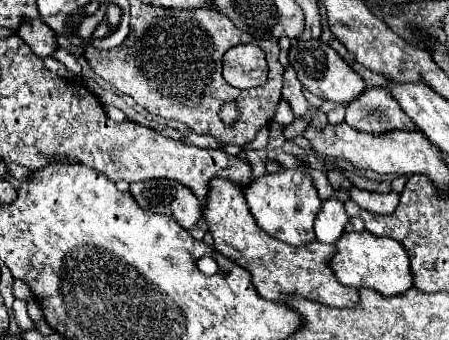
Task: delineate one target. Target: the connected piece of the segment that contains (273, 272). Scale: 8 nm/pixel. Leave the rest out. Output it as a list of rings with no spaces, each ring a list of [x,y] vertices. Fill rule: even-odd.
[[[221,178],[211,182],[209,202],[205,202],[203,216],[215,240],[215,250],[241,264],[251,274],[251,282],[261,298],[285,304],[291,296],[301,296],[331,308],[351,308],[359,304],[359,290],[349,290],[347,286],[339,284],[333,270],[329,268],[329,260],[337,254],[335,246],[315,240],[309,242],[309,246],[297,248],[271,238],[257,226],[245,202],[243,190],[237,190],[233,182]]]

